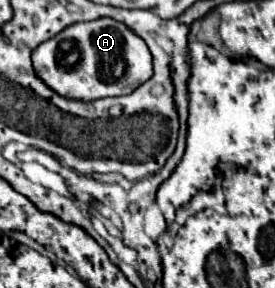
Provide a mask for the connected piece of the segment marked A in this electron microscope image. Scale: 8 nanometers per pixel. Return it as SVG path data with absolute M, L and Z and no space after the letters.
M108 17L94 19L88 23L74 23L66 27L64 31L60 31L52 39L36 47L36 51L32 53L32 63L38 77L50 89L54 89L58 95L80 99L80 101L94 101L110 95L128 95L152 77L152 55L146 41L124 23L118 23Z

